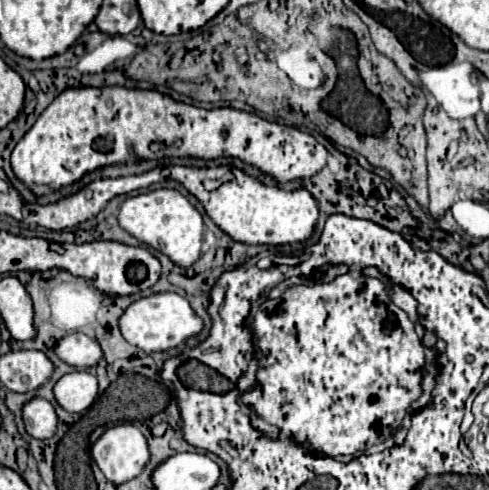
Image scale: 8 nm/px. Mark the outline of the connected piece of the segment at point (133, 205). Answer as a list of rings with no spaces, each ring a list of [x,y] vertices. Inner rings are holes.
[[[160,188],[160,190],[126,198],[120,208],[118,222],[136,240],[166,254],[174,264],[182,268],[190,268],[202,254],[202,242],[206,230],[202,214],[188,202],[188,198],[184,198],[176,190]]]

